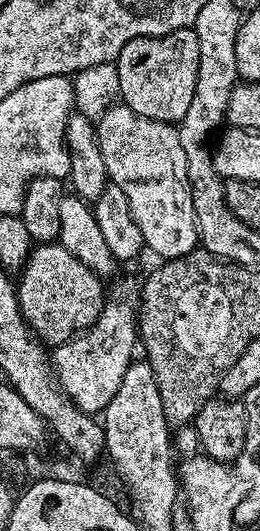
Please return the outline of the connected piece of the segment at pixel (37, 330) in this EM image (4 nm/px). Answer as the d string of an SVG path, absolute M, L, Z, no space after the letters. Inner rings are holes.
M59 242L37 244L16 281L17 301L37 339L46 346L56 346L86 332L97 321L107 299L101 284L104 284L102 277L83 266L83 262Z

